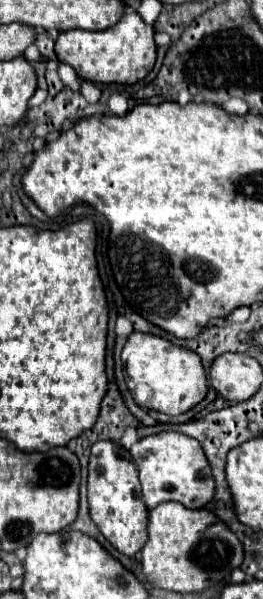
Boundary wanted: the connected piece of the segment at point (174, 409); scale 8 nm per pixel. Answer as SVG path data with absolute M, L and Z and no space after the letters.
M132 333L122 349L122 363L126 365L128 391L144 411L180 415L200 403L208 391L208 377L200 357L194 351L178 347L156 335Z

